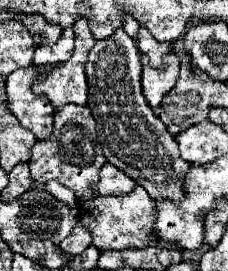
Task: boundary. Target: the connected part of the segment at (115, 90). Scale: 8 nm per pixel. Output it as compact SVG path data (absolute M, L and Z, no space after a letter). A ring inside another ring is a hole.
M119 29L105 41L97 41L85 63L89 101L97 121L97 141L105 153L105 159L135 179L149 193L151 199L171 199L179 203L183 199L183 177L191 163L179 157L177 141L153 113L141 93L141 53L135 41Z

